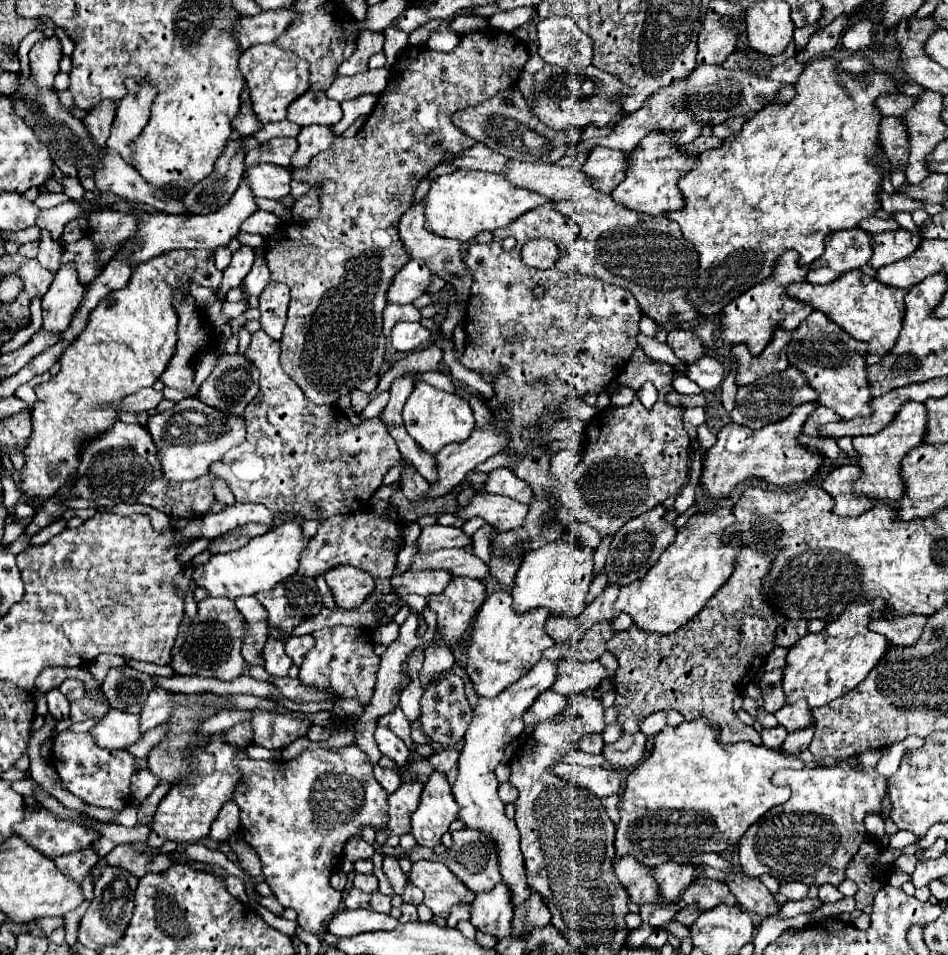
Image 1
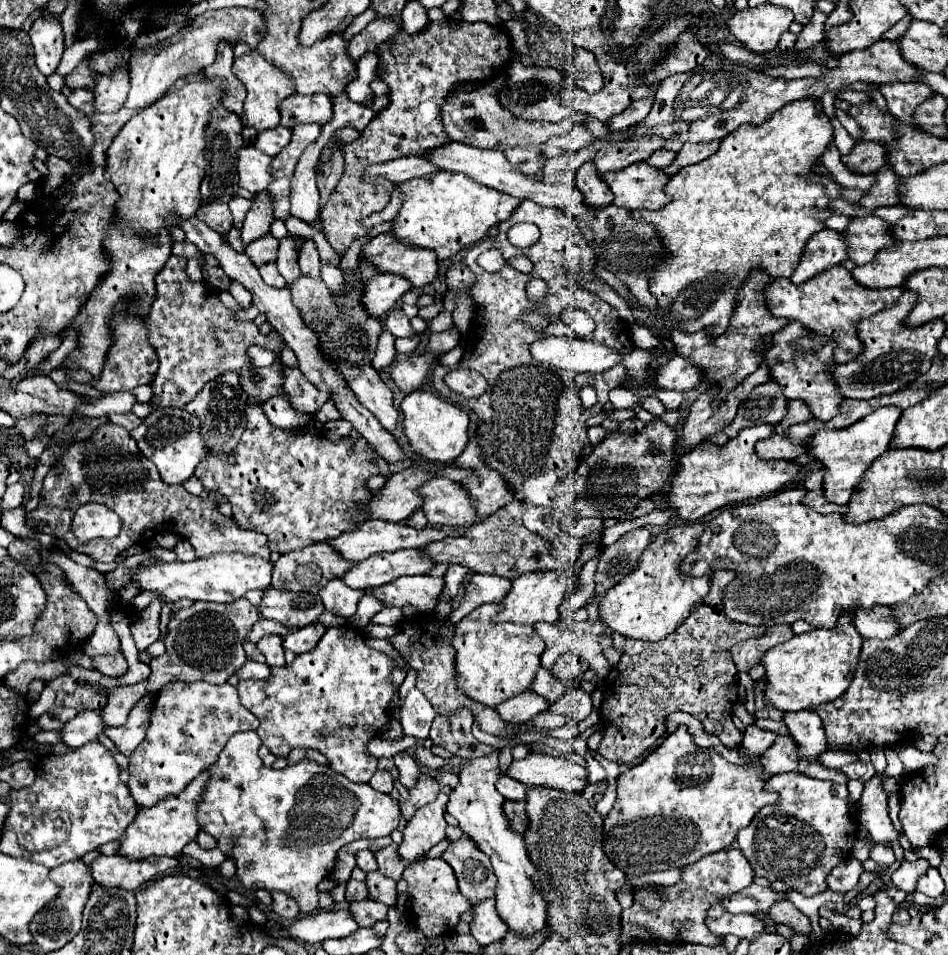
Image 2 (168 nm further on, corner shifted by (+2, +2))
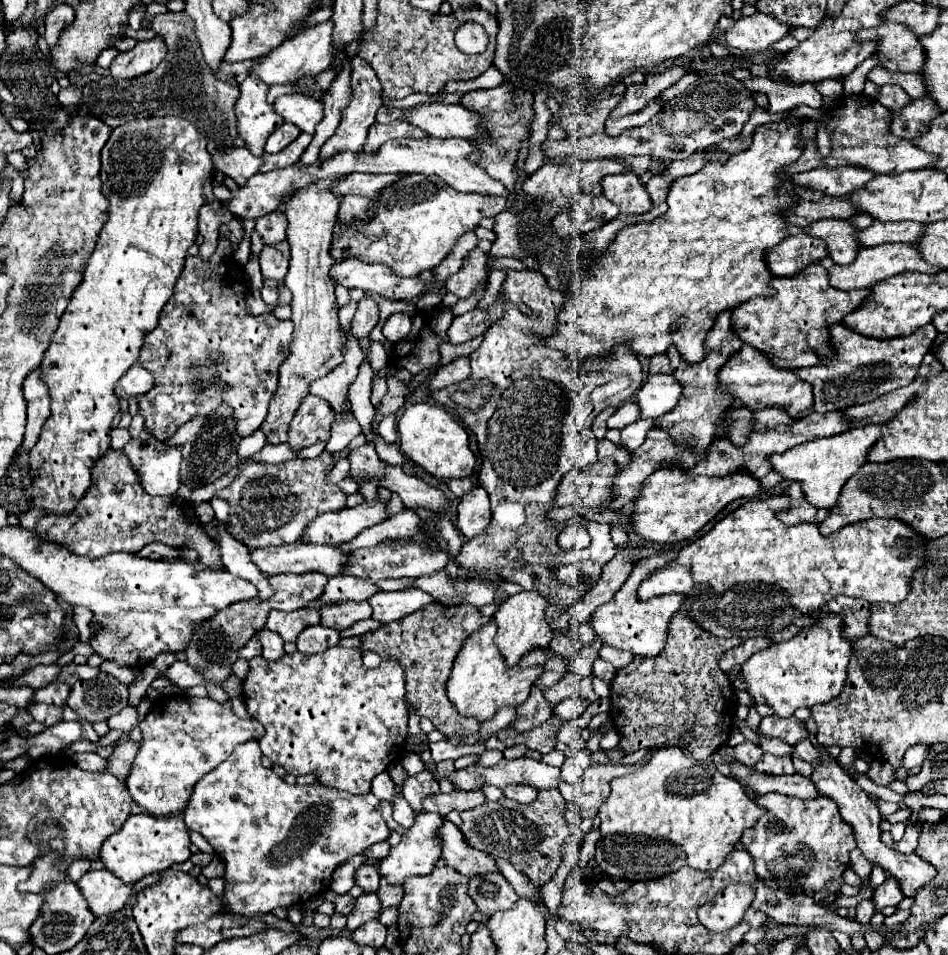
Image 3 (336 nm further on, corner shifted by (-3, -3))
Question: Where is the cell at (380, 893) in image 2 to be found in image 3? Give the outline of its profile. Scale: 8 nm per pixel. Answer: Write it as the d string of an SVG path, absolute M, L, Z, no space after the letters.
M367 892L367 894L361 894L357 900L355 900L355 908L353 912L347 916L347 928L349 930L355 930L359 928L361 924L365 924L365 920L369 918L379 918L381 914L381 902L377 898L375 892Z

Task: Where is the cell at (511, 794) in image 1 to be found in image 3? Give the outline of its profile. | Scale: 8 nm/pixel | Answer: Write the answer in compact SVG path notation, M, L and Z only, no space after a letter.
M507 786L503 790L503 794L509 798L509 800L515 800L515 802L533 802L535 796L537 796L537 790L535 788L529 788L529 786Z

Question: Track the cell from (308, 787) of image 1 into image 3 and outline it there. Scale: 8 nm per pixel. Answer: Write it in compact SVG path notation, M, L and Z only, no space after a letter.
M249 740L249 742L243 742L239 744L233 754L221 764L217 766L215 770L211 770L207 776L203 776L195 788L193 788L193 794L189 798L189 806L185 808L185 822L189 824L191 830L203 834L207 838L207 842L213 846L213 850L223 850L221 852L221 858L225 862L225 894L223 894L223 902L227 904L227 908L233 912L233 914L245 914L247 918L253 918L257 914L267 914L267 912L273 912L277 906L283 906L283 908L289 908L289 906L295 906L295 902L305 902L305 900L311 900L313 896L325 892L329 888L329 882L331 882L331 874L333 870L343 864L349 856L355 856L359 852L365 852L369 846L377 844L377 842L383 842L389 838L391 830L387 826L387 822L383 820L381 816L381 810L379 810L379 800L369 792L369 794L363 794L363 796L355 796L355 794L349 794L349 792L341 792L337 788L327 788L319 782L313 782L309 786L301 786L301 784L287 784L283 778L279 778L273 770L267 770L263 768L261 764L261 750L259 750L259 744Z

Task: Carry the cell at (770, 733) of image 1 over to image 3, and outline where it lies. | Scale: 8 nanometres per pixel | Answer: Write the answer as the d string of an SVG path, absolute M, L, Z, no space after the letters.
M743 742L735 746L735 758L741 760L745 766L755 766L757 760L761 760L761 756L763 756L763 750L753 742Z

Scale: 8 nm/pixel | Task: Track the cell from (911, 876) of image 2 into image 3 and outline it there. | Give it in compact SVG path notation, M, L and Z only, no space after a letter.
M889 876L889 878L887 878L879 888L875 888L875 892L873 892L873 902L875 902L877 910L881 910L881 908L885 908L885 906L897 906L903 898L905 898L905 894L901 892L901 886L899 886L899 882L897 882L893 876Z

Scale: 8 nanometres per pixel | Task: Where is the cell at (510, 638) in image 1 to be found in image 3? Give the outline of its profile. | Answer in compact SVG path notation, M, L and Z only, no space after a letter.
M491 618L487 624L483 624L465 640L461 652L457 654L453 672L447 680L447 696L457 706L457 712L463 712L465 716L473 716L485 722L497 710L505 708L505 704L523 704L529 696L533 682L541 676L541 672L543 672L541 666L521 668L519 664L517 666L505 664L505 658L501 656L495 644L495 622Z

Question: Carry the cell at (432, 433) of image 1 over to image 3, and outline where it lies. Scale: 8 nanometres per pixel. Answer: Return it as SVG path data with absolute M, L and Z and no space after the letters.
M417 402L409 404L397 422L401 450L405 456L409 456L417 466L421 466L427 474L439 478L439 480L451 480L451 478L467 478L475 468L475 454L469 448L469 434L455 420L451 412L447 412L441 406Z

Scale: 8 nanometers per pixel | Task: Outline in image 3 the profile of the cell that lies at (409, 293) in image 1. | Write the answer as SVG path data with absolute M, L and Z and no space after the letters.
M367 294L357 308L357 314L351 322L351 332L353 336L361 338L361 336L369 336L369 332L377 326L379 322L379 304Z

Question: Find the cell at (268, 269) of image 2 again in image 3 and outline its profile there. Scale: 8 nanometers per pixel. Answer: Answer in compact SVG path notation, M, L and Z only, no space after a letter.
M277 244L277 248L263 248L259 262L263 278L275 280L281 286L289 264L289 244Z

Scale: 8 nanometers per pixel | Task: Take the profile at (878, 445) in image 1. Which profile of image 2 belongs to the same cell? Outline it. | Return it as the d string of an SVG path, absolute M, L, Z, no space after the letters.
M884 407L872 411L872 415L866 415L864 419L858 419L856 423L852 423L852 427L846 427L846 431L816 431L816 435L812 435L812 439L806 443L806 453L812 459L820 461L826 469L822 487L830 503L848 503L862 473L872 465L876 457L888 451L888 443L894 435L894 425L900 419L900 413L902 411L898 407Z

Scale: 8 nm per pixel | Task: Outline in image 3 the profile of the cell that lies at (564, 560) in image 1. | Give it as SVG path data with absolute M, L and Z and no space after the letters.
M531 590L531 592L519 592L515 596L509 596L499 610L495 612L495 622L497 622L497 646L501 650L501 654L505 656L507 664L513 666L519 662L519 658L537 646L547 648L549 642L553 640L553 628L549 626L547 618L545 618L545 608L549 606L549 600L545 600L539 592Z

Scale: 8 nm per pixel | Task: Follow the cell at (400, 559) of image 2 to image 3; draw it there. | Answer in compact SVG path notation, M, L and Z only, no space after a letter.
M341 574L341 576L333 576L329 578L323 596L317 600L317 604L313 602L311 606L321 608L321 604L325 602L343 602L343 600L369 600L375 592L379 592L379 586L375 582L369 580L359 580L357 576L349 576L349 574Z

